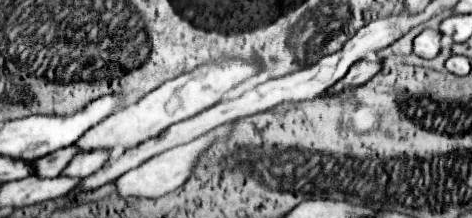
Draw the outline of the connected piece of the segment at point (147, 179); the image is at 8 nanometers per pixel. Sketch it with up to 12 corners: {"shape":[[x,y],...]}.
{"shape":[[232,125],[168,149],[116,179],[120,197],[158,199]]}

